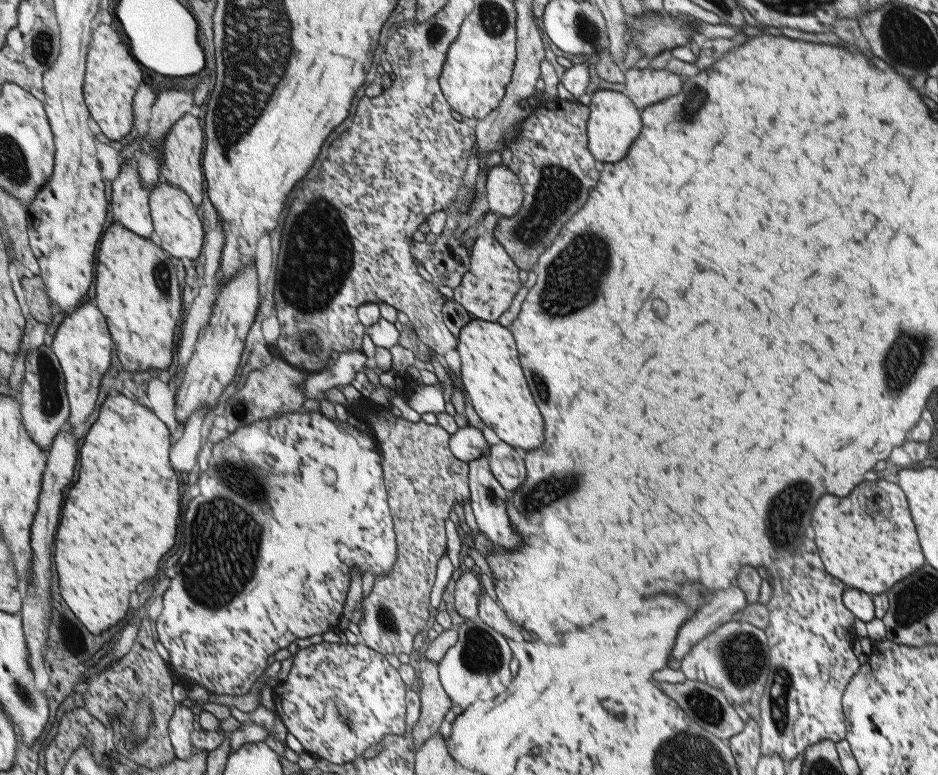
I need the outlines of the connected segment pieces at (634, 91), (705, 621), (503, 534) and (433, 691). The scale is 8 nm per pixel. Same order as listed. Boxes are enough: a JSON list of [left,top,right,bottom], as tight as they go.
[[624,68,684,109],[672,583,747,660],[468,456,522,552],[414,655,453,748]]

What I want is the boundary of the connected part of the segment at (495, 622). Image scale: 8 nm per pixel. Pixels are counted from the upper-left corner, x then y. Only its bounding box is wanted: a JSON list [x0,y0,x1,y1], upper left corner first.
[477,590,523,641]

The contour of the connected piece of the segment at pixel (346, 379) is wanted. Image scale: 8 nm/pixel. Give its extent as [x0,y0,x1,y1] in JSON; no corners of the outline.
[326,350,371,388]

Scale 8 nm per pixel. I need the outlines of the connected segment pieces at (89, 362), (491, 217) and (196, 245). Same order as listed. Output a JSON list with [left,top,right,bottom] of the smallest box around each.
[[53,300,116,430],[453,211,523,322],[151,177,206,260]]

